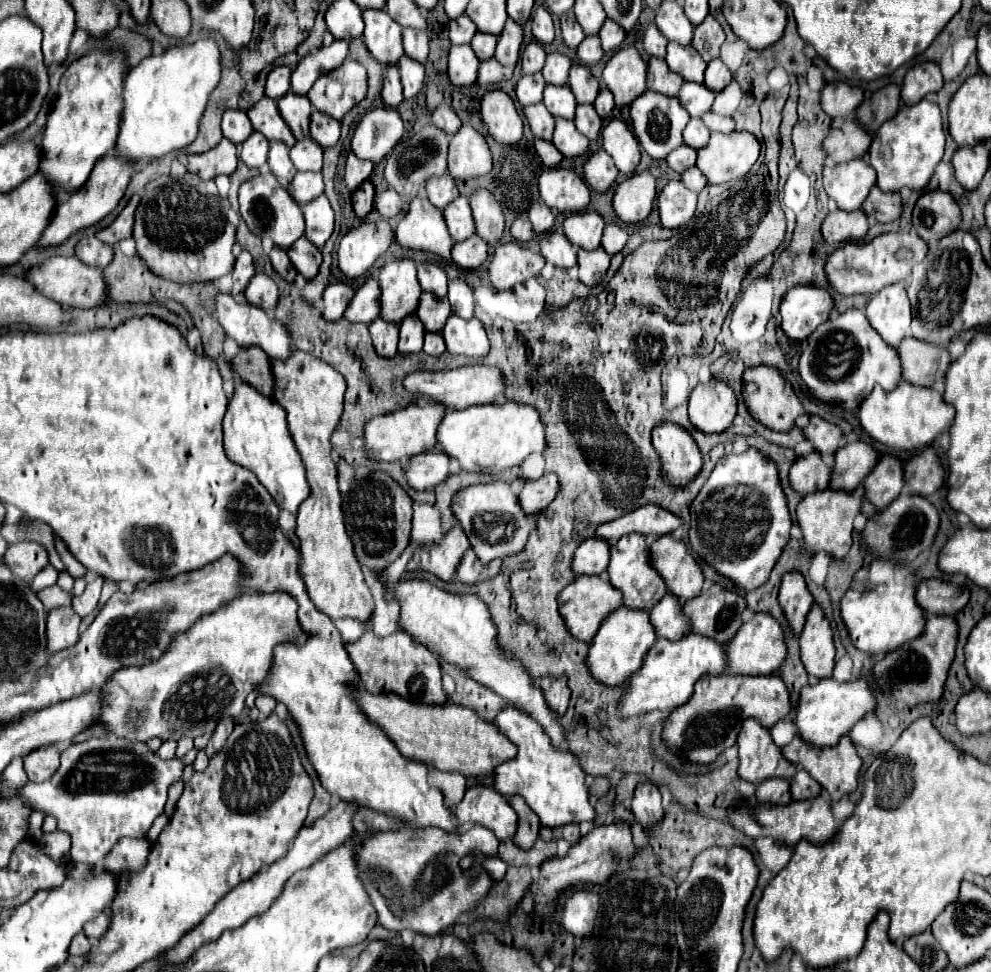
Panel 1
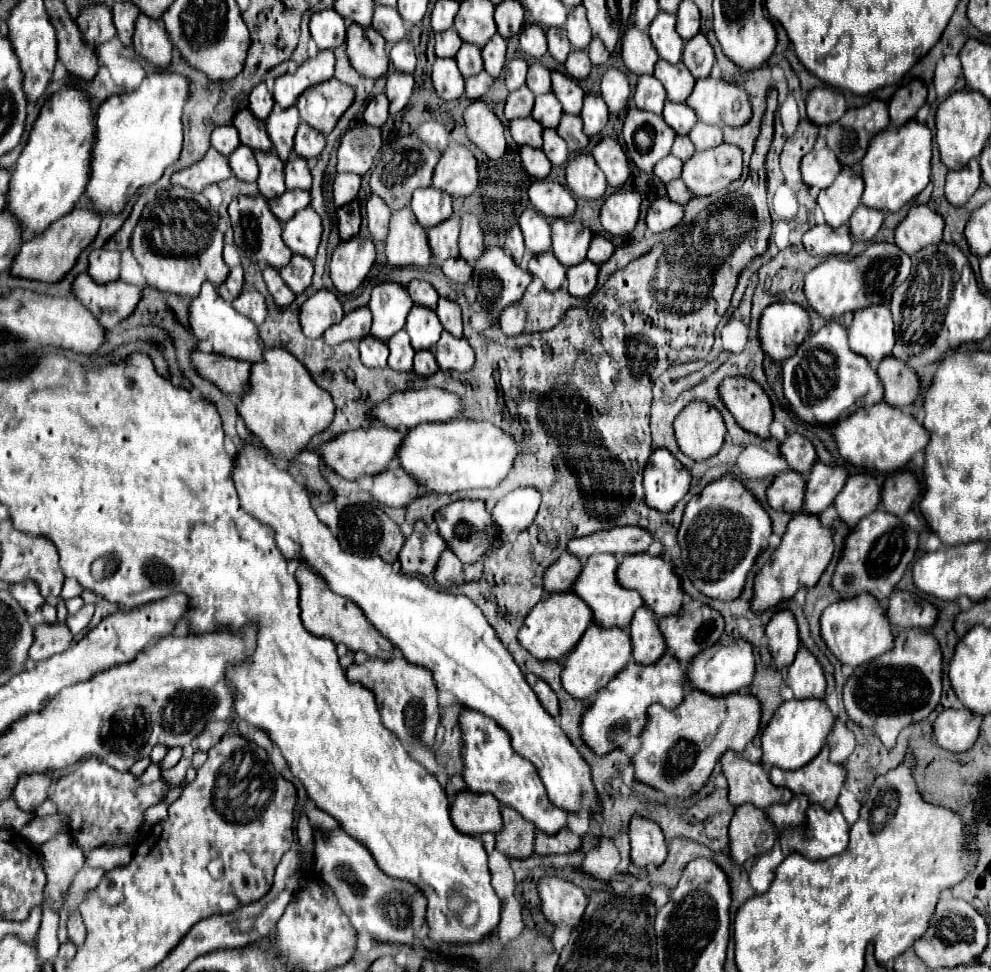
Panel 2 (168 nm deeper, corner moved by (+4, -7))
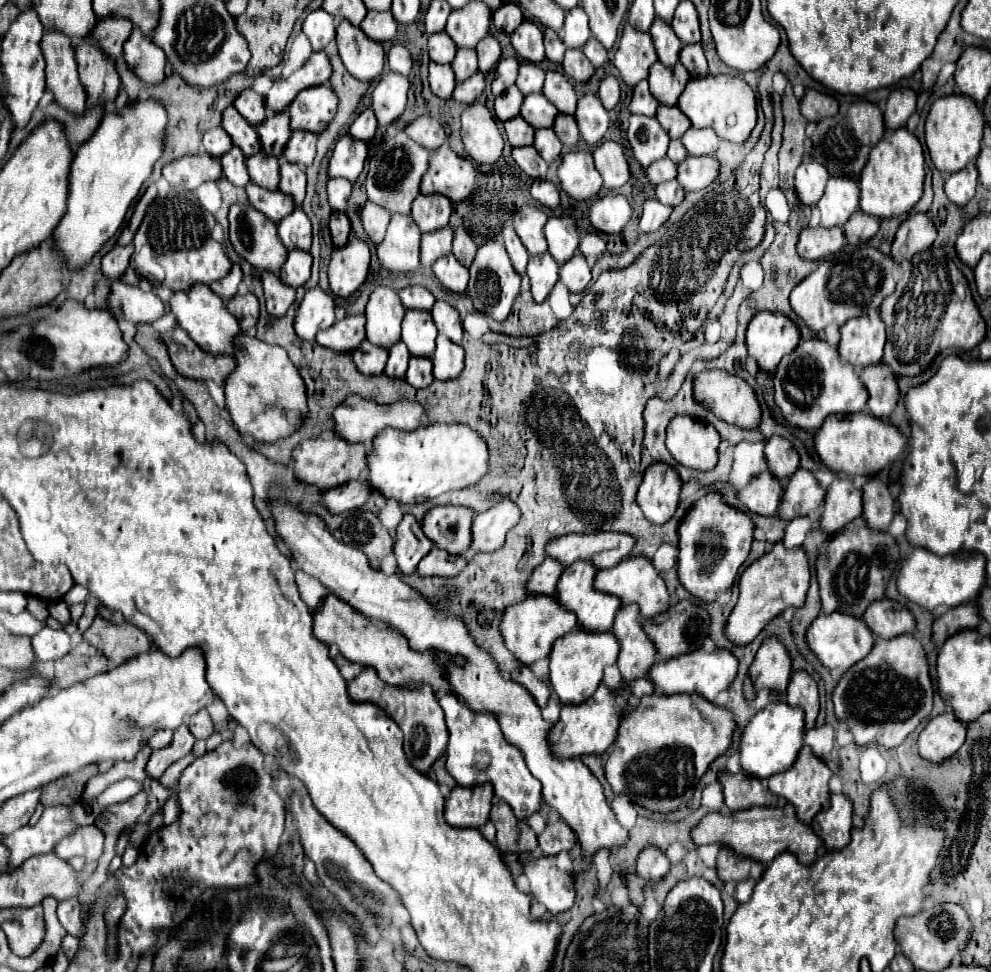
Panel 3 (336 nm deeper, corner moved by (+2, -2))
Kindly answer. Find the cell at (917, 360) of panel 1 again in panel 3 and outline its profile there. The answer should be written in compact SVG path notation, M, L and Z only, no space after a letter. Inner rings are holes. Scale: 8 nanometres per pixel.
M876 364L868 366L860 374L860 382L868 390L868 412L874 418L888 418L900 398L898 382L890 368Z

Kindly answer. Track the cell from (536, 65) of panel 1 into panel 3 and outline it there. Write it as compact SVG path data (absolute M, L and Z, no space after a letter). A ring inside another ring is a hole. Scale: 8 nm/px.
M504 58L496 64L494 70L494 78L492 78L492 94L498 96L502 94L502 90L506 90L506 86L514 84L514 78L518 76L518 66L520 62L516 58Z

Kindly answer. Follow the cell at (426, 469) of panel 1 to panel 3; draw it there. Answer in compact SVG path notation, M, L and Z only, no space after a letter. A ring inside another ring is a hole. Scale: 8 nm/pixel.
M348 480L336 488L326 490L320 504L332 514L342 514L346 510L360 508L370 496L372 494L366 494L366 486L362 486L360 480Z

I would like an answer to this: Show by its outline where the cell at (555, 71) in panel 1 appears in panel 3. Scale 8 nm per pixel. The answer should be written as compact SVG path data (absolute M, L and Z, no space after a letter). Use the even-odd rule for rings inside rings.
M530 62L520 64L516 86L524 96L534 94L534 92L542 92L542 82L544 82L544 70L540 66L530 64Z

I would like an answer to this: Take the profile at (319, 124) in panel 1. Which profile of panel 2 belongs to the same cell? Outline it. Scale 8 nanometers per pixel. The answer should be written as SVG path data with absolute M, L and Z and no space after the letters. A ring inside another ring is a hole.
M302 123L298 127L296 139L294 139L294 151L298 155L312 159L312 157L318 157L324 147L326 147L326 135L324 133L316 131L314 127L308 127L306 123Z

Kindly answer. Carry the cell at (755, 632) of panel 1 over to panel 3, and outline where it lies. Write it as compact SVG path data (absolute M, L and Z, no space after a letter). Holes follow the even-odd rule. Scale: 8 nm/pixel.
M696 650L672 660L658 660L650 670L648 670L648 678L652 680L656 690L662 690L664 694L700 694L706 700L714 700L718 692L726 690L732 680L736 678L738 672L738 660L728 652L728 650L714 650L714 652L704 652L704 650Z

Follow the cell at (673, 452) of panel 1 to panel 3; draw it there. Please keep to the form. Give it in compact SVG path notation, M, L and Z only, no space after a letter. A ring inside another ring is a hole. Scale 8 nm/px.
M650 466L636 494L644 518L658 526L668 522L678 508L680 488L682 482L670 466Z

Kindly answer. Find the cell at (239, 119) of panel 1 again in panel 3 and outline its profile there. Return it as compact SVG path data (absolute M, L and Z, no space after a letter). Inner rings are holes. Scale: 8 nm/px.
M218 126L214 130L208 130L202 138L202 148L206 154L214 156L214 158L220 158L222 154L226 154L226 150L232 148L232 142L230 142L230 136Z

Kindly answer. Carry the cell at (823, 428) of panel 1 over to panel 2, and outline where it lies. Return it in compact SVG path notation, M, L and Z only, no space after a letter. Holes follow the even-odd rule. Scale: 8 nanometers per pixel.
M792 433L786 437L786 441L782 441L780 445L782 455L786 457L786 461L790 463L790 469L802 473L804 477L810 473L812 465L816 463L816 449L812 445L812 441L808 441L806 437Z

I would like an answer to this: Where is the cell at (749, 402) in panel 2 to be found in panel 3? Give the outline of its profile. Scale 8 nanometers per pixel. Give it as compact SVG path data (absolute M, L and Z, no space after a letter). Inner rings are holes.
M702 370L692 380L692 390L696 402L710 408L720 420L728 424L738 424L740 428L758 428L760 424L760 404L752 388L740 378L722 370Z

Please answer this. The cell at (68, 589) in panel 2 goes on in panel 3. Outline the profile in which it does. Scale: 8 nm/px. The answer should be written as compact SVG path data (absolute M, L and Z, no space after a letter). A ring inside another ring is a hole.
M74 584L74 586L72 586L72 590L70 590L70 594L66 594L64 602L66 602L68 606L70 606L70 604L80 604L80 602L84 602L84 600L86 600L86 594L88 594L88 590L86 590L84 586Z

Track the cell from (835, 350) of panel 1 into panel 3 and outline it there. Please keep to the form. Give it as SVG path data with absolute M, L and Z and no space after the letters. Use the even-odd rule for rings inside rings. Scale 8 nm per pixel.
M802 340L800 346L782 358L774 372L774 404L780 408L784 420L790 426L802 430L816 430L830 414L854 414L866 410L866 390L858 382L858 372L838 362L836 346L824 340Z

